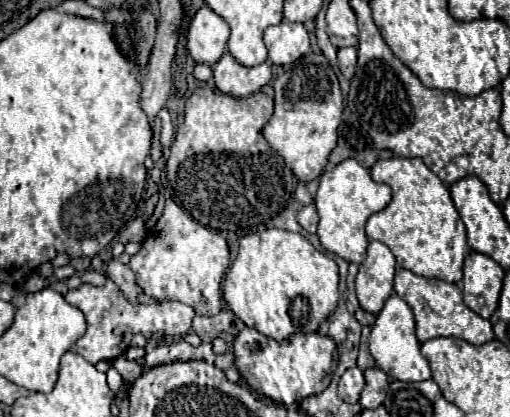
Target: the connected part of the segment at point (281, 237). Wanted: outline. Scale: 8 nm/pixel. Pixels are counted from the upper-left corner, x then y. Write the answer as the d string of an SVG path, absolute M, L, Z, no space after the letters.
M270 227L262 233L244 235L238 243L238 255L224 277L224 299L228 307L248 325L258 329L262 335L282 341L294 333L312 333L320 321L332 313L338 305L338 267L332 259L312 247L312 243L300 233Z

